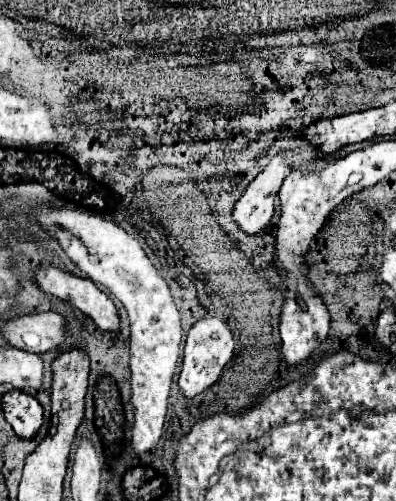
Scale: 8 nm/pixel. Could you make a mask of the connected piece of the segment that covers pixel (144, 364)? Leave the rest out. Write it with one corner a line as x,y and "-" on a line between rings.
42,207
40,213
40,223
54,233
60,239
62,249
68,253
68,257
94,281
110,289
114,297
118,297
130,317
130,371
132,371
132,405
136,413
134,421
134,431
132,431
132,445
136,453
146,453
156,447
160,435
162,435
162,425
166,417
166,399
170,395
170,385
172,377
176,373
176,363
180,355
180,341
182,341
182,325
180,325
180,311
176,307
176,301
172,297
172,291
168,283
158,275
156,267
140,247
140,243
128,235
124,229
114,225
112,221
100,219
98,215
88,215
80,211
50,211

